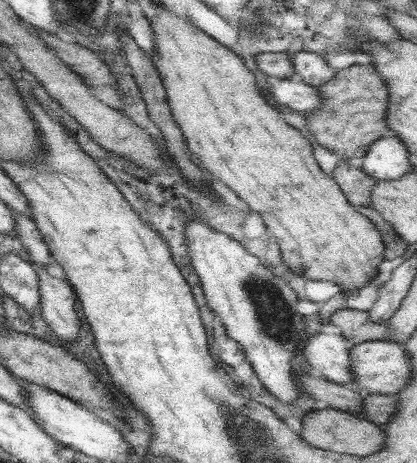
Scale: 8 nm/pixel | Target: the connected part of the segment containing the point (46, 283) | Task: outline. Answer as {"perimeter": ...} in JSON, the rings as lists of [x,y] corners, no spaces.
{"perimeter":[[[35,267],[38,280],[39,314],[55,338],[66,345],[78,339],[81,326],[74,311],[77,299],[68,282],[50,276],[44,268]]]}

